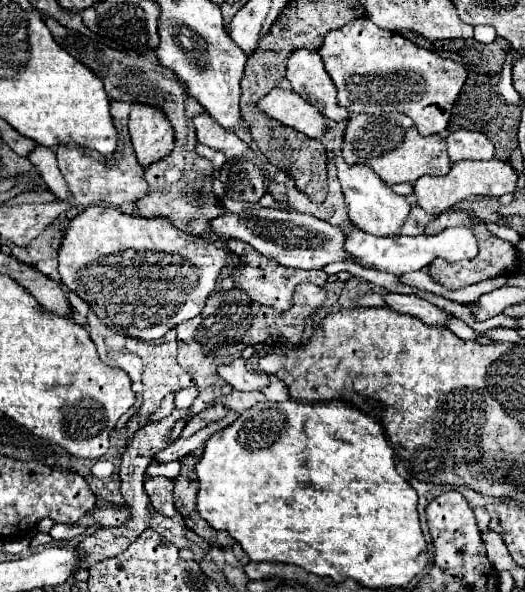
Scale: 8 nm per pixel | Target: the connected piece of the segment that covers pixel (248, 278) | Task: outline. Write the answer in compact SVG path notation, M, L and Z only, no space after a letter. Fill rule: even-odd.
M227 242L229 250L233 250L235 254L241 256L241 260L245 262L245 270L243 274L237 278L237 286L243 288L255 302L271 306L275 310L289 310L291 308L291 294L295 290L297 284L301 282L311 282L315 286L323 286L327 282L327 274L321 270L295 270L295 268L285 268L281 264L277 264L275 260L267 260L265 256L259 256L259 252L255 252L253 248L243 246L241 242Z

